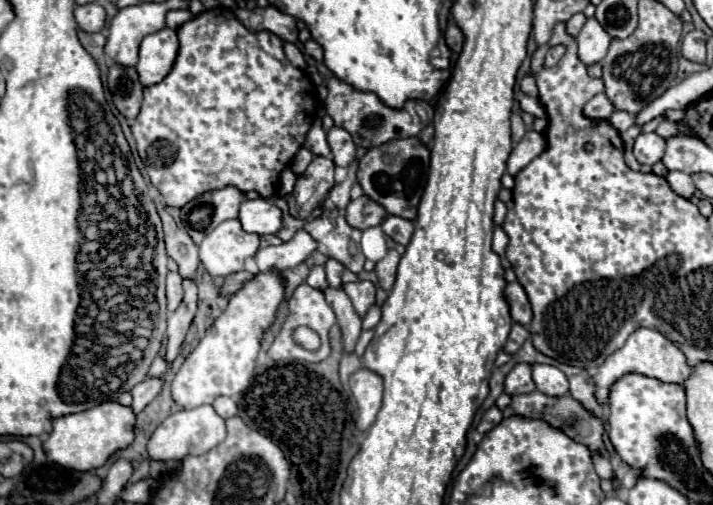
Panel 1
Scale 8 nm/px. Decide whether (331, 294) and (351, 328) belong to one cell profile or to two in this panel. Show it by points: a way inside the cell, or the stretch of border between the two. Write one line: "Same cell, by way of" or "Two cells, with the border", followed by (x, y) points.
Same cell, by way of (348, 311)

